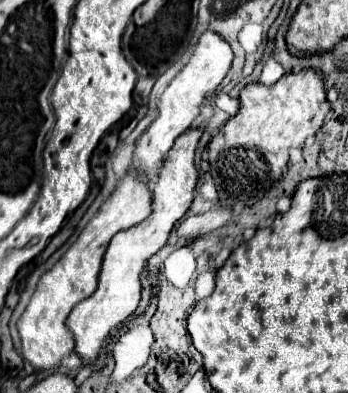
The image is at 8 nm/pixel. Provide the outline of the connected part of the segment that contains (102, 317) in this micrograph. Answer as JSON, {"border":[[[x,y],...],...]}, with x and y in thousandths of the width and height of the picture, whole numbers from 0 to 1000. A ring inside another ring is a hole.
{"border":[[[552,328],[500,359],[454,440],[454,461],[443,466],[437,542],[408,567],[322,603],[293,664],[276,740],[247,766],[224,771],[195,802],[190,832],[213,858],[213,898],[247,929],[264,929],[282,913],[282,893],[299,878],[299,863],[316,852],[322,832],[356,822],[397,786],[397,771],[408,761],[402,695],[414,690],[425,659],[443,654],[477,623],[489,583],[511,557],[534,547],[534,537],[557,511],[557,471],[569,455],[569,440],[557,430],[557,379],[569,369],[575,344],[580,344],[575,328]]]}

